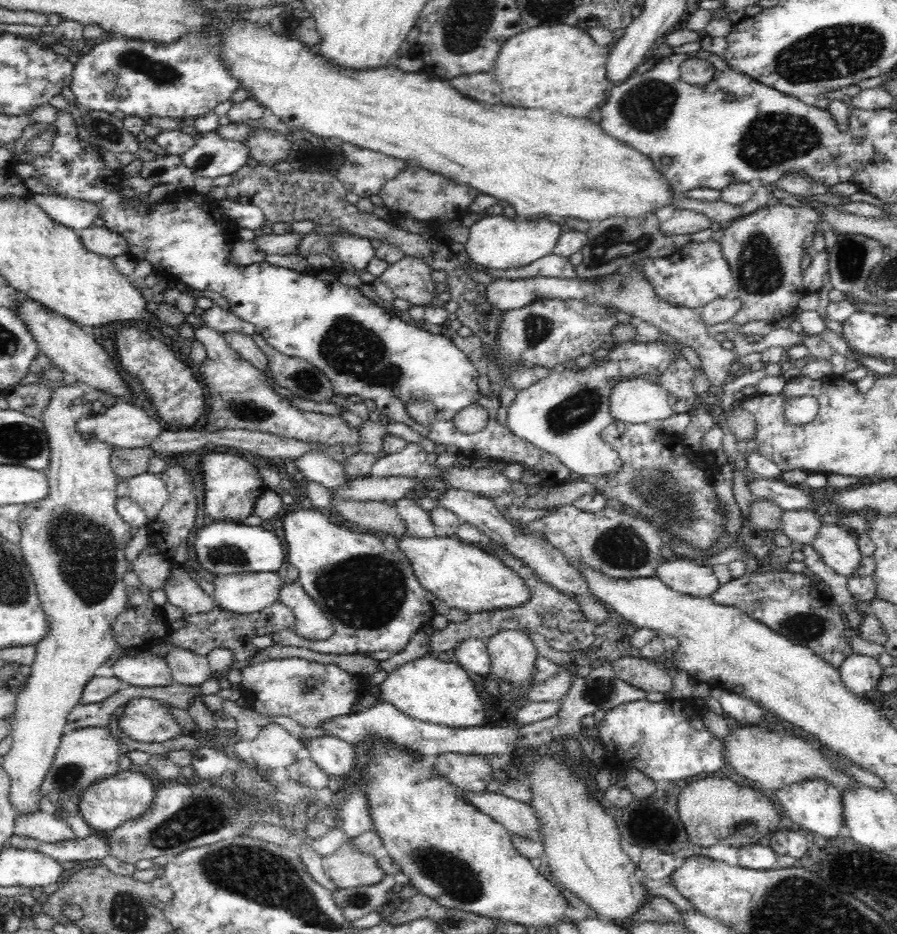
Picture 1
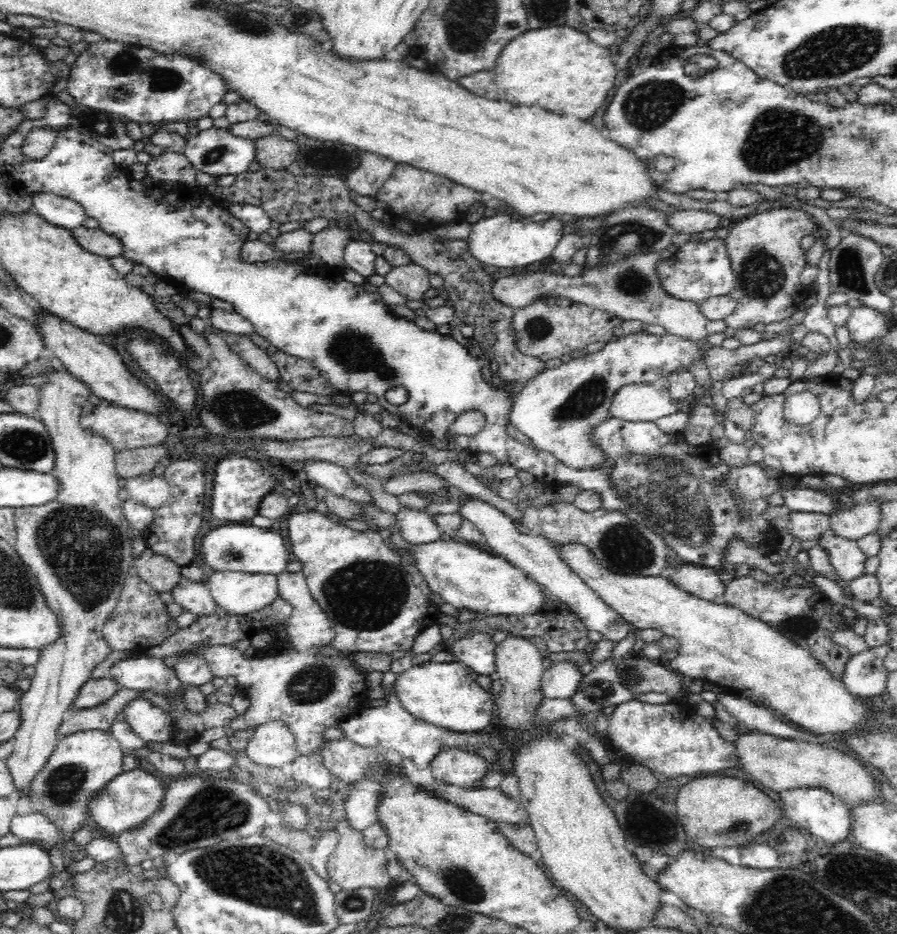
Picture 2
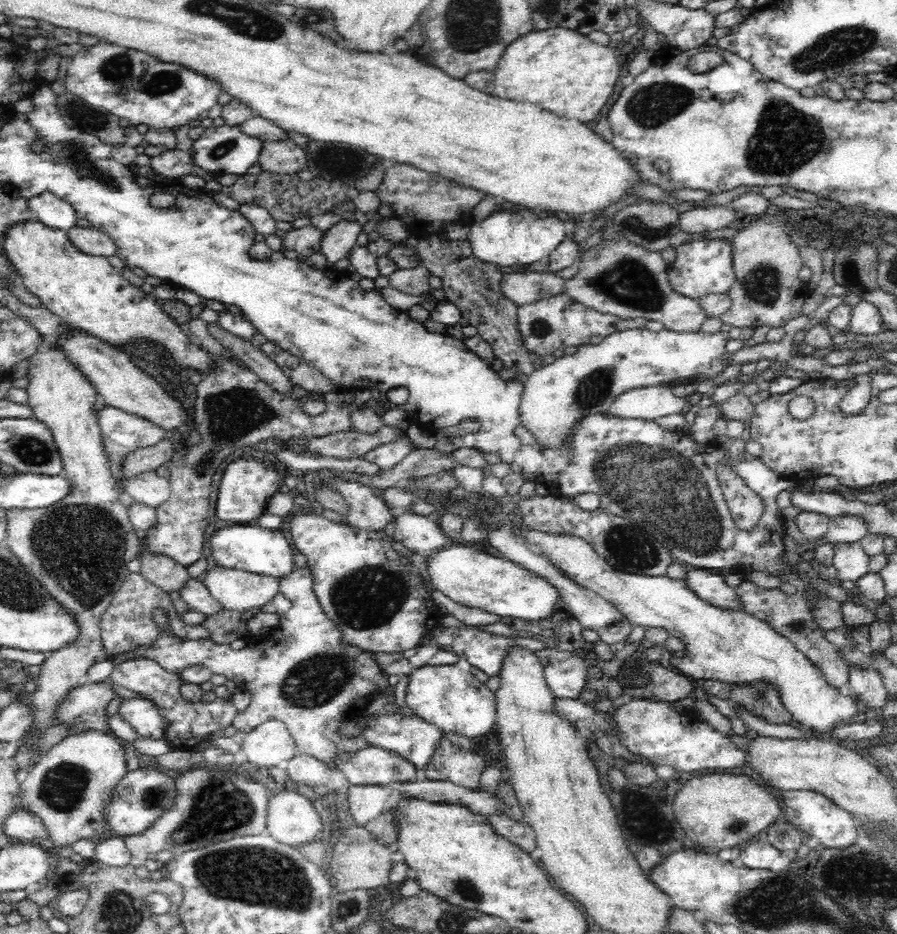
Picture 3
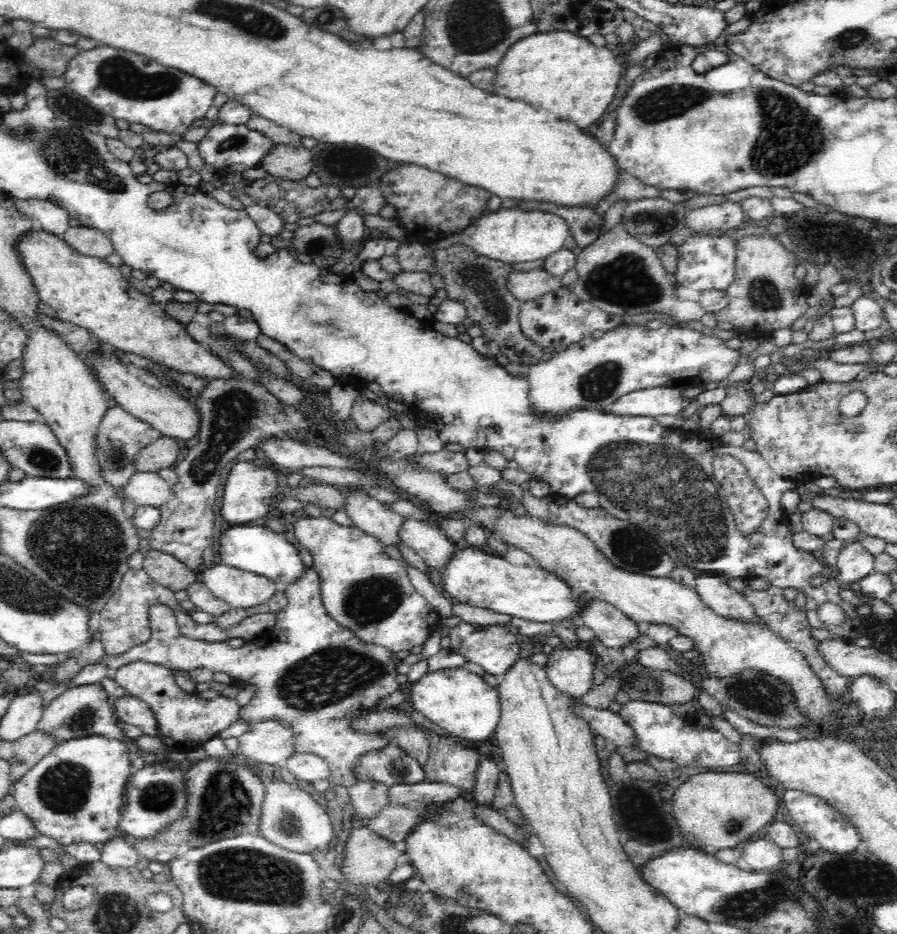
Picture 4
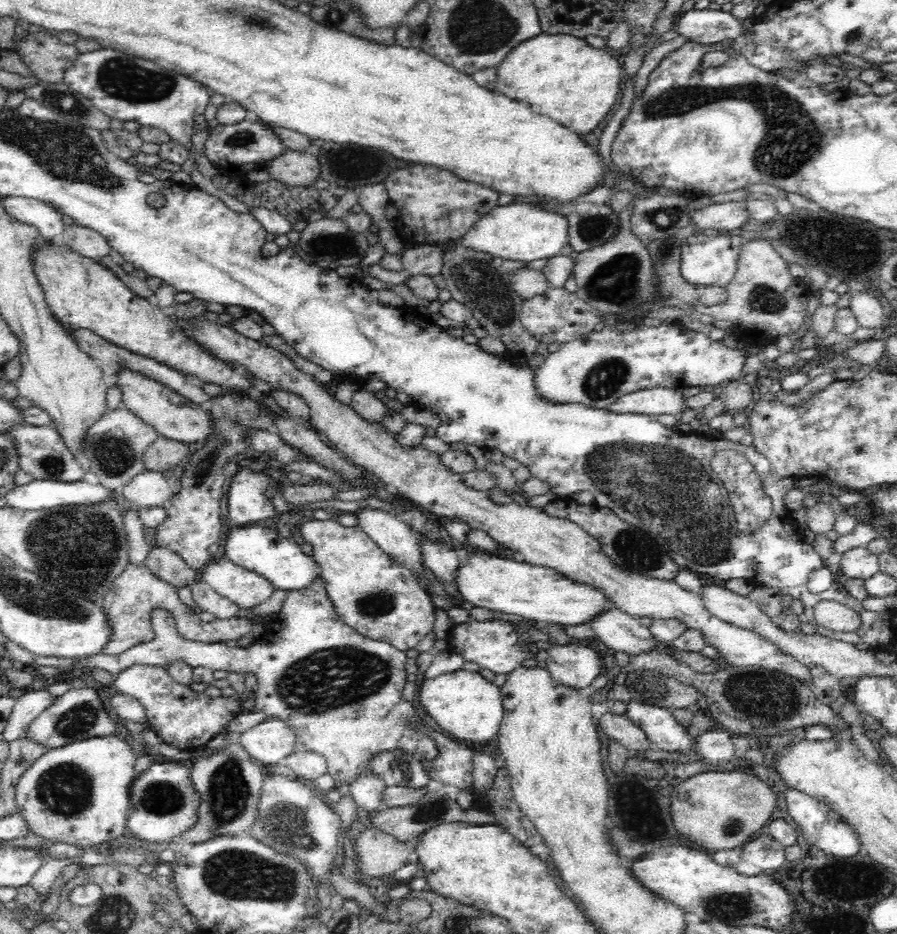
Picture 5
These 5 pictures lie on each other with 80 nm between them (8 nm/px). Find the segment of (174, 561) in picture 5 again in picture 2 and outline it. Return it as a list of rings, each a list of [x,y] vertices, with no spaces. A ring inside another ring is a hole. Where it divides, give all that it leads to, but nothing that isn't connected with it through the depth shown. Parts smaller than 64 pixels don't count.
[[[147,547],[139,557],[135,557],[133,565],[137,568],[137,575],[158,593],[170,592],[181,579],[181,566],[174,564],[168,557],[157,555],[150,547]]]

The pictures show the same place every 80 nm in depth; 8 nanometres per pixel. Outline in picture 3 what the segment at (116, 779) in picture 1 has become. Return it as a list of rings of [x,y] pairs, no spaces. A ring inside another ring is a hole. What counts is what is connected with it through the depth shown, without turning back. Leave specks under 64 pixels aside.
[[[143,767],[127,773],[117,782],[116,792],[105,807],[105,821],[115,836],[130,836],[144,833],[158,817],[175,803],[175,782],[168,773]]]

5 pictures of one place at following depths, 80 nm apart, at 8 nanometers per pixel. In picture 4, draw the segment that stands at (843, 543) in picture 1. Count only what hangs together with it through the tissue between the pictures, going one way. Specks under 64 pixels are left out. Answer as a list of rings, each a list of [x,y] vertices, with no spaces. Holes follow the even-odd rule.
[[[849,541],[837,556],[837,562],[833,568],[838,570],[839,584],[857,582],[872,574],[874,570],[875,556],[864,548],[860,541]]]

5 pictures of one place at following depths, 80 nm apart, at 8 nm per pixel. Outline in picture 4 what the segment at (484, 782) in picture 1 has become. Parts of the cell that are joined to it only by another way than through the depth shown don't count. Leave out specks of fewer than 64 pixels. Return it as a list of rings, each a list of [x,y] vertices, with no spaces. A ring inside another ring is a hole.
[[[430,732],[429,756],[423,766],[425,777],[432,782],[448,783],[472,792],[480,766],[478,751],[462,748],[454,738],[443,738]]]

